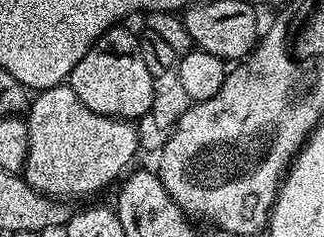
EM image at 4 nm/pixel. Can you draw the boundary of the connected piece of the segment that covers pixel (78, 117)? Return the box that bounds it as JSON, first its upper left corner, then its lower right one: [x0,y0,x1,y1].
[23,83,139,199]

